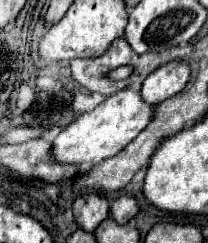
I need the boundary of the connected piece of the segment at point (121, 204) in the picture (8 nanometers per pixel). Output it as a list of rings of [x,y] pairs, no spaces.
[[[120,196],[110,206],[110,218],[120,224],[128,224],[138,212],[138,202],[130,196]]]

